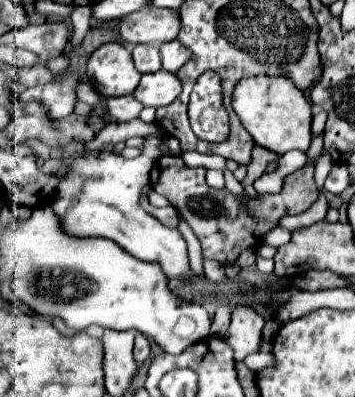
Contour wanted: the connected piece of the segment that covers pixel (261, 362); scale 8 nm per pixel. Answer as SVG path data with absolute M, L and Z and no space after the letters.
M263 352L249 354L249 356L245 358L245 364L247 364L247 368L251 368L251 370L255 372L255 370L259 370L259 368L271 366L271 364L273 364L273 356L271 356L271 354L263 354Z

